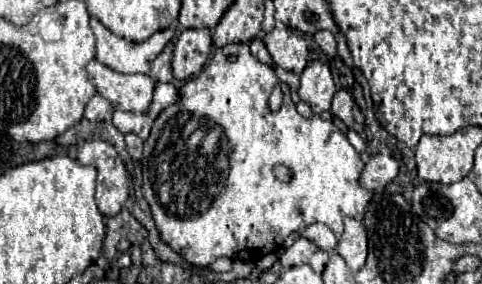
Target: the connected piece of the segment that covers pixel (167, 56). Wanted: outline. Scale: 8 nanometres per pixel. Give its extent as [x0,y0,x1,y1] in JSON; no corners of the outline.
[150,41,174,83]

